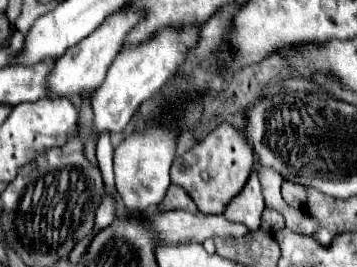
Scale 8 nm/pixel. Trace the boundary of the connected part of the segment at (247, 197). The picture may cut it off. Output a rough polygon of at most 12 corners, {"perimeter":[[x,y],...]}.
{"perimeter":[[253,171],[223,217],[249,229],[261,225],[263,195]]}

